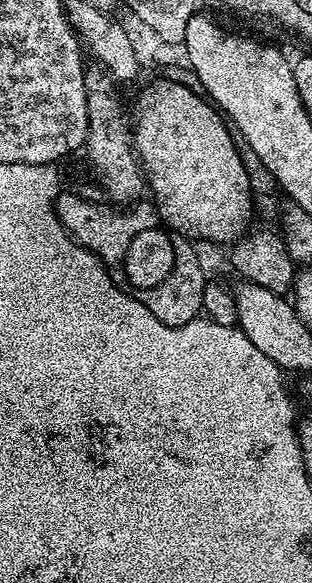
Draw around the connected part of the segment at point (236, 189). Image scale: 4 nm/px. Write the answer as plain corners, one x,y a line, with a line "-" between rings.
163,79
145,88
135,103
135,111
133,107
135,154
139,157
146,186
155,194
153,206
159,213
162,226
192,241
208,239
211,243
230,245
243,238
251,219
253,194
250,179
239,156
236,136
225,119
224,123
197,92
171,79

